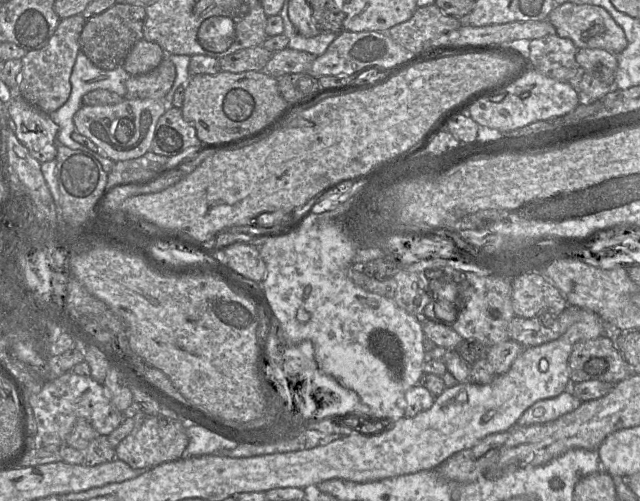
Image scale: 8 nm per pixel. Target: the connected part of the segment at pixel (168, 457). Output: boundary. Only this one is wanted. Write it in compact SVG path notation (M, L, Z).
M150 416L142 426L125 437L115 448L115 458L133 469L150 469L164 462L175 461L184 456L189 438L187 424L164 416Z

